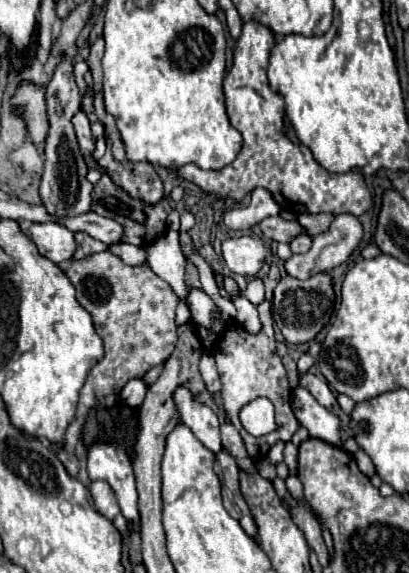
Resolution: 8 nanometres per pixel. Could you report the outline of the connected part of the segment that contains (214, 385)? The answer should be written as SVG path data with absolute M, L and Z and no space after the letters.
M203 354L201 364L199 364L199 372L205 380L205 386L207 386L209 394L215 394L215 392L221 390L221 380L219 380L219 374L217 374L217 368L215 368L215 362L213 362L211 354Z

